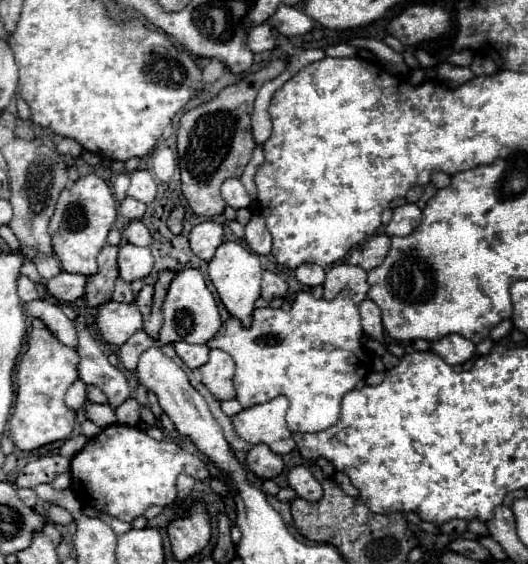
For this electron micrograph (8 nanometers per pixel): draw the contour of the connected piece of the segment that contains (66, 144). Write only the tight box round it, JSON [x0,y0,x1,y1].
[57,139,83,157]

